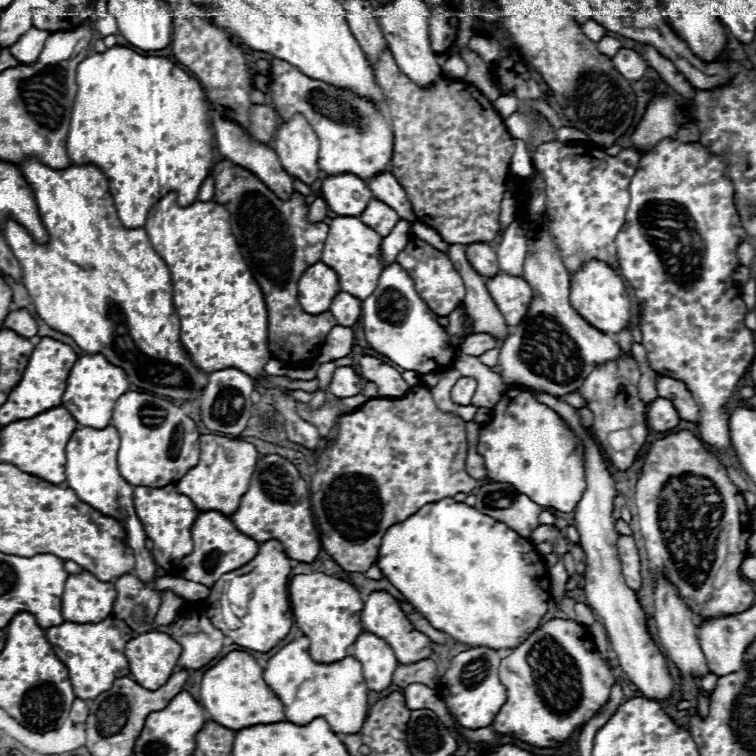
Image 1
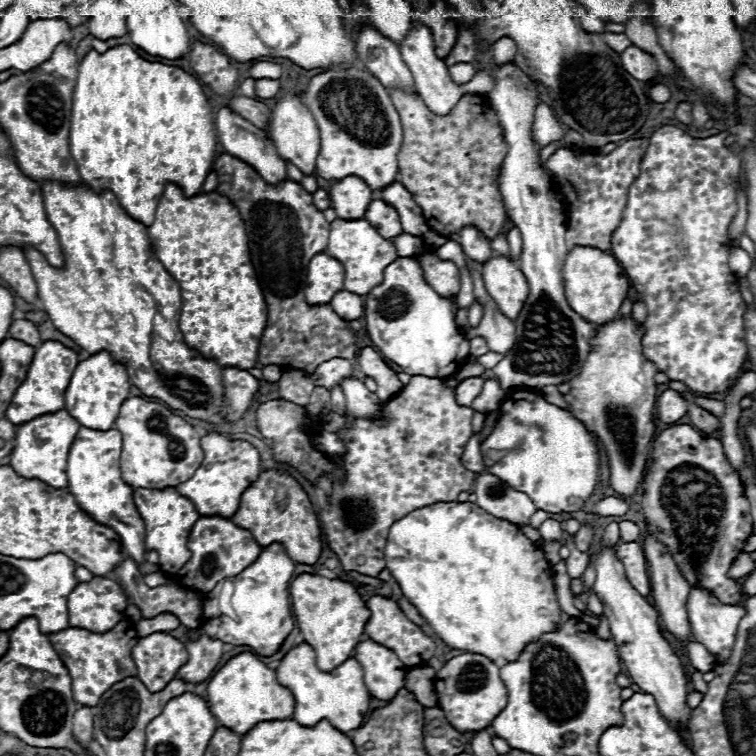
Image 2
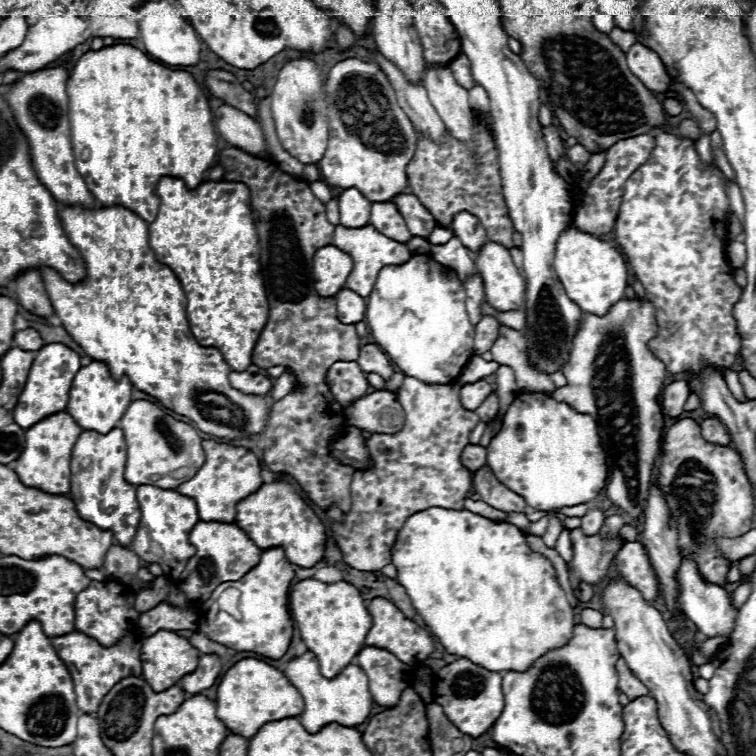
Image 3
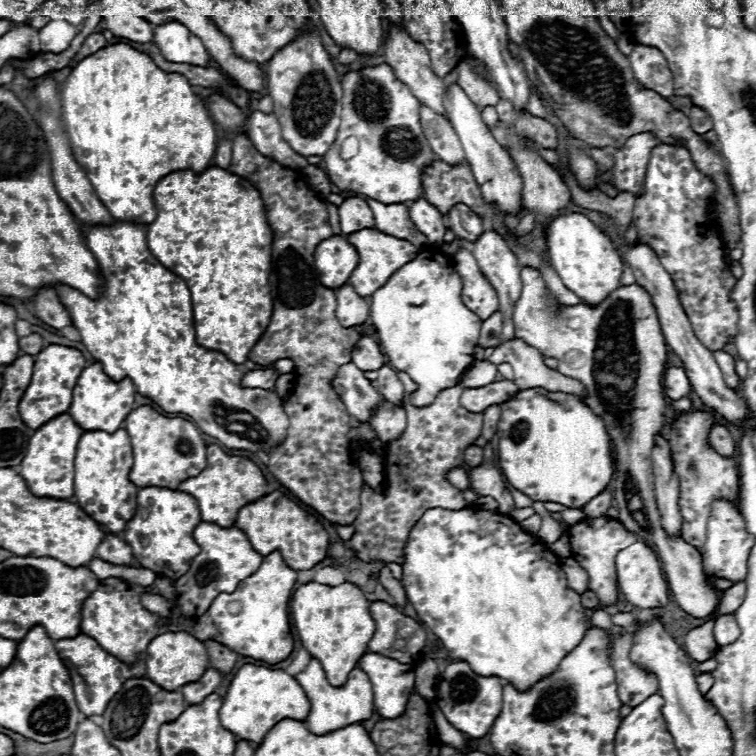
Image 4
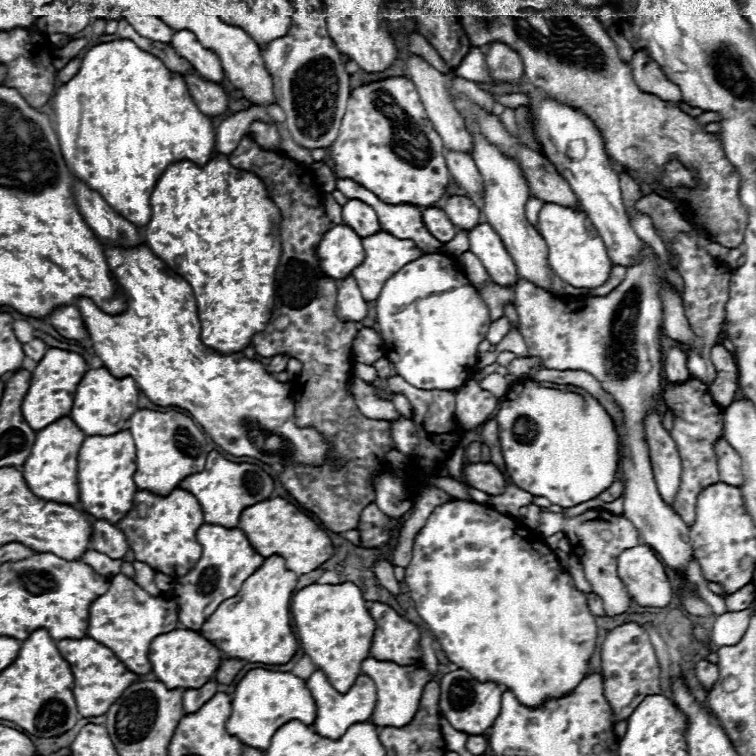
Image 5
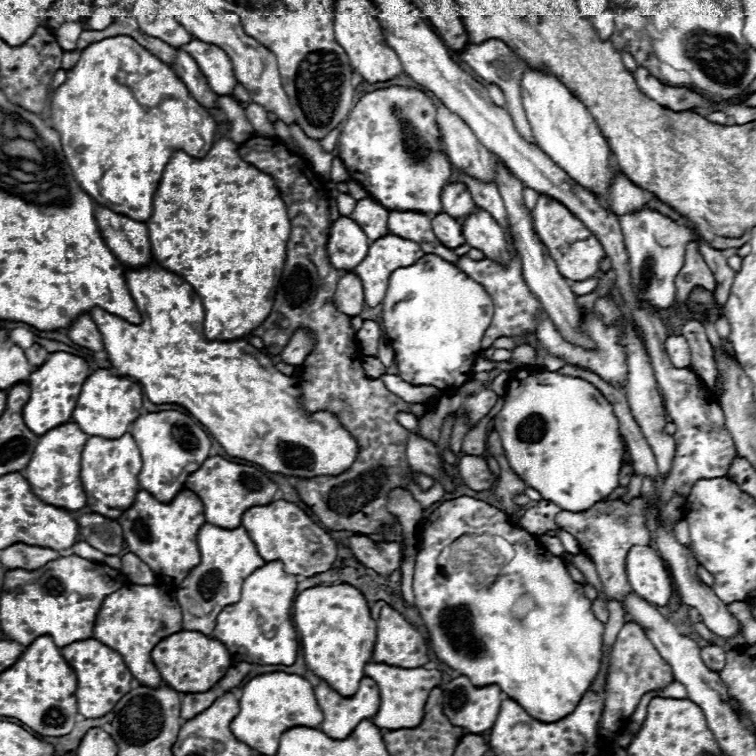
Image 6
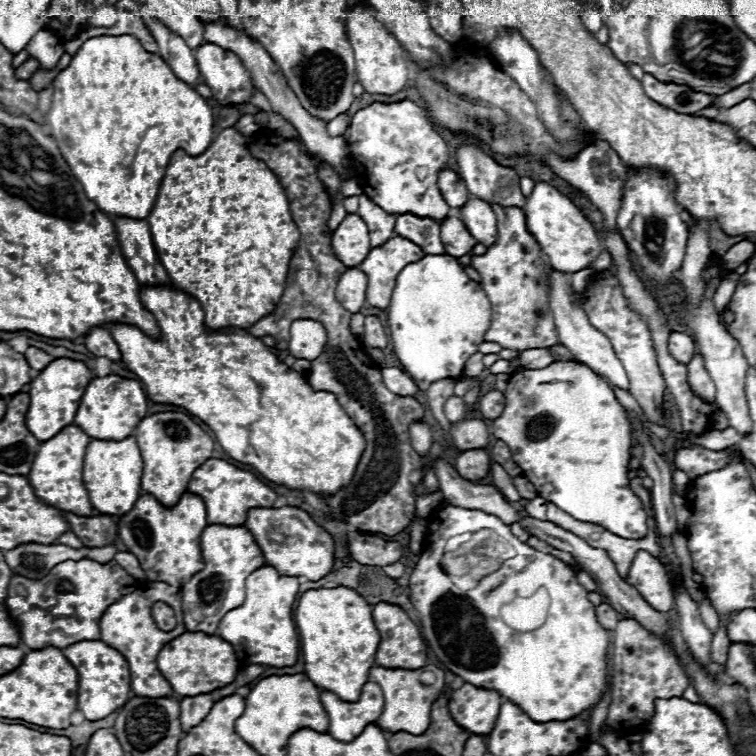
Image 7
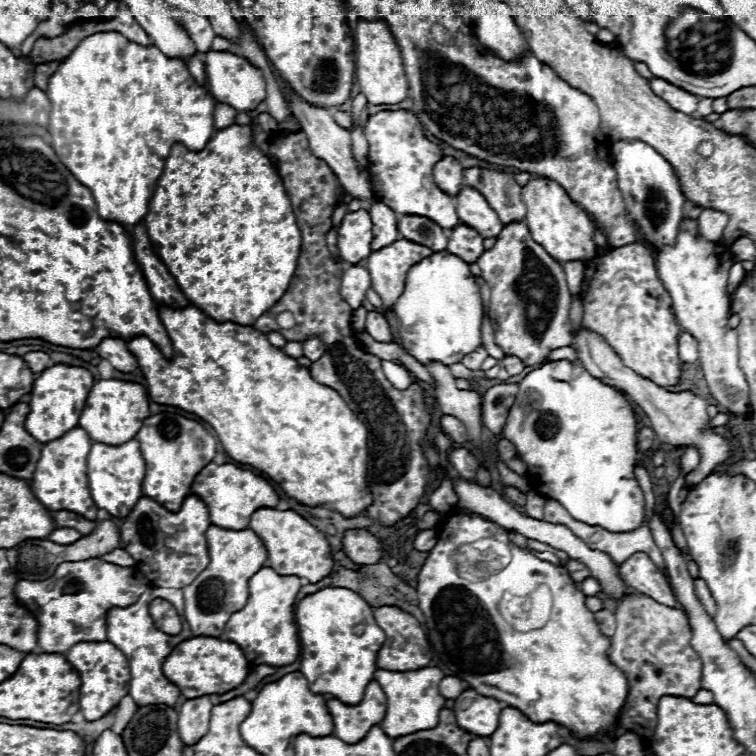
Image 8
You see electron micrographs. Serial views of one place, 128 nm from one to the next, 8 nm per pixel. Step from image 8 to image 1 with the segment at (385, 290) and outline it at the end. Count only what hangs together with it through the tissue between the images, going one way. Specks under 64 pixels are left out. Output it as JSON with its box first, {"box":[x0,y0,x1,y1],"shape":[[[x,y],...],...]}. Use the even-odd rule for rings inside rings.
{"box":[322,216,382,300],"shape":[[[336,216],[330,222],[330,232],[322,248],[322,262],[336,270],[340,290],[356,296],[358,300],[366,300],[374,288],[378,286],[378,278],[382,272],[380,264],[380,242],[382,238],[370,230],[360,218],[356,216]]]}

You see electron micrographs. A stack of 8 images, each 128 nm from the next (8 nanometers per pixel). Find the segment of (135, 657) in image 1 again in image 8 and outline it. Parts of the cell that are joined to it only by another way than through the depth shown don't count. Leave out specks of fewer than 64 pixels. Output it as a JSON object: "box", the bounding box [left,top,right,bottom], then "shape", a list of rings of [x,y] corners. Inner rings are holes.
{"box":[162,638,248,698],"shape":[[[188,638],[166,656],[162,672],[178,686],[184,698],[200,698],[206,694],[224,694],[240,686],[248,676],[248,662],[240,646],[234,646],[234,642],[222,638]]]}

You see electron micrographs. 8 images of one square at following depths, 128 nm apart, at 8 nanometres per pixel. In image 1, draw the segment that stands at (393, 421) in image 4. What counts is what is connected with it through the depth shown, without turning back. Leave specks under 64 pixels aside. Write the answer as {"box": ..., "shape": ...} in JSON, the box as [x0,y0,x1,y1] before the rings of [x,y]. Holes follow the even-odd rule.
{"box":[328,366,362,398],"shape":[[[338,366],[334,370],[332,382],[328,386],[328,390],[340,398],[356,396],[356,394],[360,394],[360,388],[362,388],[362,378],[350,366]]]}

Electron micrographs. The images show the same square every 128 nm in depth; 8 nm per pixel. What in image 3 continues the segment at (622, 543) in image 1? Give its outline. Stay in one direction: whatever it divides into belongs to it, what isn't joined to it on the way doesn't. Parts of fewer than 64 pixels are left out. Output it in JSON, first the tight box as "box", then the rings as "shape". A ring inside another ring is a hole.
{"box":[614,542,658,602],"shape":[[[626,542],[614,558],[616,570],[624,580],[636,588],[644,600],[652,602],[658,598],[658,578],[646,554],[646,548],[640,542]]]}

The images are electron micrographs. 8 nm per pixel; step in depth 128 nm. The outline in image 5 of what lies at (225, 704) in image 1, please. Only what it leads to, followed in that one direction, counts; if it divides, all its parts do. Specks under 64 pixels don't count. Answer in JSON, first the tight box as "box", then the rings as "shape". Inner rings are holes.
{"box":[226,668,316,750],"shape":[[[254,668],[246,672],[244,678],[236,684],[232,696],[232,712],[230,718],[226,720],[226,730],[246,746],[266,750],[270,746],[270,738],[282,724],[290,720],[300,720],[310,726],[314,718],[316,704],[302,678],[290,672],[272,672],[264,668]]]}

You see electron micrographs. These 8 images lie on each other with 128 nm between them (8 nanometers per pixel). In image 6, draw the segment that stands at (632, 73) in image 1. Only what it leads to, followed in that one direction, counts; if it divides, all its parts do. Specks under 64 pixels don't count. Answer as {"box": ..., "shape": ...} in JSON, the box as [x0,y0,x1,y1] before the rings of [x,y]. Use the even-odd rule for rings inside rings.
{"box":[634,66,718,112],"shape":[[[644,66],[636,68],[634,78],[636,78],[640,90],[648,98],[652,98],[660,106],[668,106],[668,108],[672,108],[676,112],[692,110],[696,106],[702,106],[702,108],[714,108],[714,106],[718,106],[718,104],[708,104],[702,96],[698,96],[696,92],[692,92],[688,88],[678,88],[678,86],[668,86],[668,84],[658,82]]]}

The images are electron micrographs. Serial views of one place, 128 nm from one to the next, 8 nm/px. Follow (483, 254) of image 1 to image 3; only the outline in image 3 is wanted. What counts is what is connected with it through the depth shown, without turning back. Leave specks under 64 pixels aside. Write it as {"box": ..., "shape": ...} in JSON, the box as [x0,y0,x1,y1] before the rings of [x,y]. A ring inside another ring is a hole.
{"box":[450,212,488,252],"shape":[[[468,212],[456,214],[456,218],[454,218],[450,228],[452,228],[454,236],[472,252],[478,252],[488,242],[486,230],[482,228],[480,220],[476,216],[468,214]]]}

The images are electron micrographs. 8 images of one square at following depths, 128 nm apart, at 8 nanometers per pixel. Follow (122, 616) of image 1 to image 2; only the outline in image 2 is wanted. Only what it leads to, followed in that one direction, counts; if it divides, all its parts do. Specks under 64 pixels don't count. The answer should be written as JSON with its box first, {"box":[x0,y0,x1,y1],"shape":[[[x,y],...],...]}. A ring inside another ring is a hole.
{"box":[108,558,202,628],"shape":[[[126,558],[120,566],[116,566],[108,578],[114,580],[118,586],[122,586],[126,600],[128,600],[128,606],[138,606],[142,618],[154,618],[156,614],[170,612],[170,614],[178,616],[180,622],[188,628],[198,628],[202,624],[202,596],[200,594],[190,592],[190,590],[186,592],[176,586],[156,586],[156,588],[146,586],[144,576],[140,574],[138,564],[132,558]]]}

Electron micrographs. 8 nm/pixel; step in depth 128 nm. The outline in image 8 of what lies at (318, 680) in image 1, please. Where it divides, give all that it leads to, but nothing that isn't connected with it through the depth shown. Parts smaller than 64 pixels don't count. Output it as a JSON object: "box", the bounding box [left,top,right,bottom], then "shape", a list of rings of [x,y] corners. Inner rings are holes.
{"box":[326,682,386,744],"shape":[[[370,682],[366,686],[364,698],[360,704],[356,706],[348,706],[342,704],[340,700],[332,698],[326,702],[328,712],[334,720],[334,736],[340,738],[342,742],[348,744],[356,744],[360,742],[368,730],[376,724],[382,722],[384,714],[386,714],[386,696],[382,692],[382,688],[378,686],[378,682]]]}

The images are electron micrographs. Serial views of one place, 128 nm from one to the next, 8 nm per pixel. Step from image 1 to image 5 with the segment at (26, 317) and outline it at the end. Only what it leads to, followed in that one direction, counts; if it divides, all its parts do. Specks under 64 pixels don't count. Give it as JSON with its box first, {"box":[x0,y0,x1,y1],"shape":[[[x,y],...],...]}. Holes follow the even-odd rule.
{"box":[22,338,48,362],"shape":[[[34,338],[32,342],[26,342],[22,348],[24,348],[24,354],[28,358],[32,358],[34,362],[38,362],[46,354],[46,350],[48,350],[48,346],[40,338]]]}

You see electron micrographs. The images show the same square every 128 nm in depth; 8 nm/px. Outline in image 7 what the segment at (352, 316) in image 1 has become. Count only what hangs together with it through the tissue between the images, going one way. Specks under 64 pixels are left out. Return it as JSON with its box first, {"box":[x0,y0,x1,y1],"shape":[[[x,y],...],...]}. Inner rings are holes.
{"box":[336,268,368,314],"shape":[[[360,268],[354,270],[346,270],[336,286],[336,300],[350,310],[352,314],[360,312],[360,308],[366,302],[366,286],[368,286],[368,278]]]}

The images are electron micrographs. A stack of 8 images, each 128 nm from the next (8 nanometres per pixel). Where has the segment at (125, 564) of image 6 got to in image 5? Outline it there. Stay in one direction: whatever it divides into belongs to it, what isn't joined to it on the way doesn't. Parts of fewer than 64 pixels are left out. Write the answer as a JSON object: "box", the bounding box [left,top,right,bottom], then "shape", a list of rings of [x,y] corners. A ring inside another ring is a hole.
{"box":[132,562,160,596],"shape":[[[132,562],[132,564],[134,564],[134,570],[136,570],[136,582],[138,582],[138,586],[142,586],[148,594],[158,596],[160,590],[154,584],[154,570],[150,566],[146,566],[144,562]]]}

